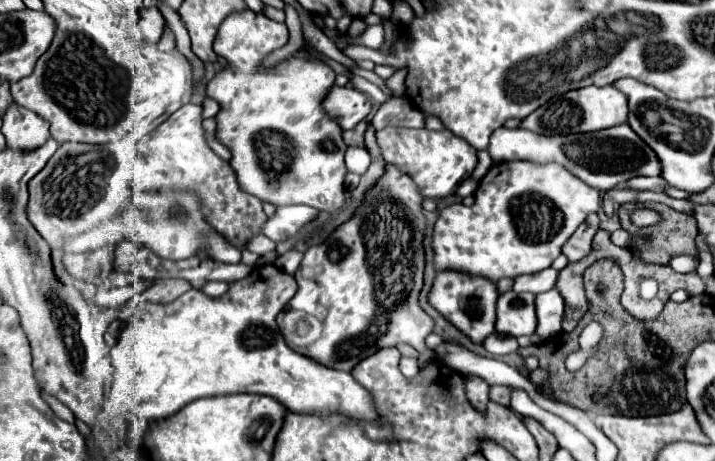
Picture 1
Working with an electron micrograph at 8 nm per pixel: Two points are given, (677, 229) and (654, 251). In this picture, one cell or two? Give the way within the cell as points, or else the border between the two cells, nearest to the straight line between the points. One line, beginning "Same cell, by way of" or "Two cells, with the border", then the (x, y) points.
Same cell, by way of (674, 240)

